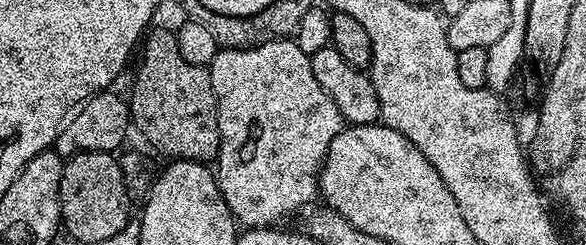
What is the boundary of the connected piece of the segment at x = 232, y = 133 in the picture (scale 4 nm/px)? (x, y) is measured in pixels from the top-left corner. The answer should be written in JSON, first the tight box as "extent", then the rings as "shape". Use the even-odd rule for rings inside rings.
{"extent":[209,38,343,229],"shape":[[[292,38],[273,39],[268,43],[260,43],[257,46],[231,48],[229,50],[218,50],[212,63],[209,64],[209,76],[211,77],[211,89],[217,98],[217,120],[219,121],[219,133],[221,134],[221,154],[215,163],[215,174],[217,184],[221,187],[221,195],[227,201],[231,209],[234,220],[242,228],[252,229],[255,227],[276,228],[284,221],[288,215],[293,215],[296,211],[301,211],[314,198],[319,195],[319,176],[321,165],[325,162],[325,154],[329,152],[329,146],[343,126],[343,120],[339,109],[335,109],[335,101],[327,97],[323,85],[315,81],[315,73],[311,69],[310,55],[303,52],[296,41]],[[241,171],[245,174],[245,179],[249,183],[254,183],[257,187],[241,187]]]}

